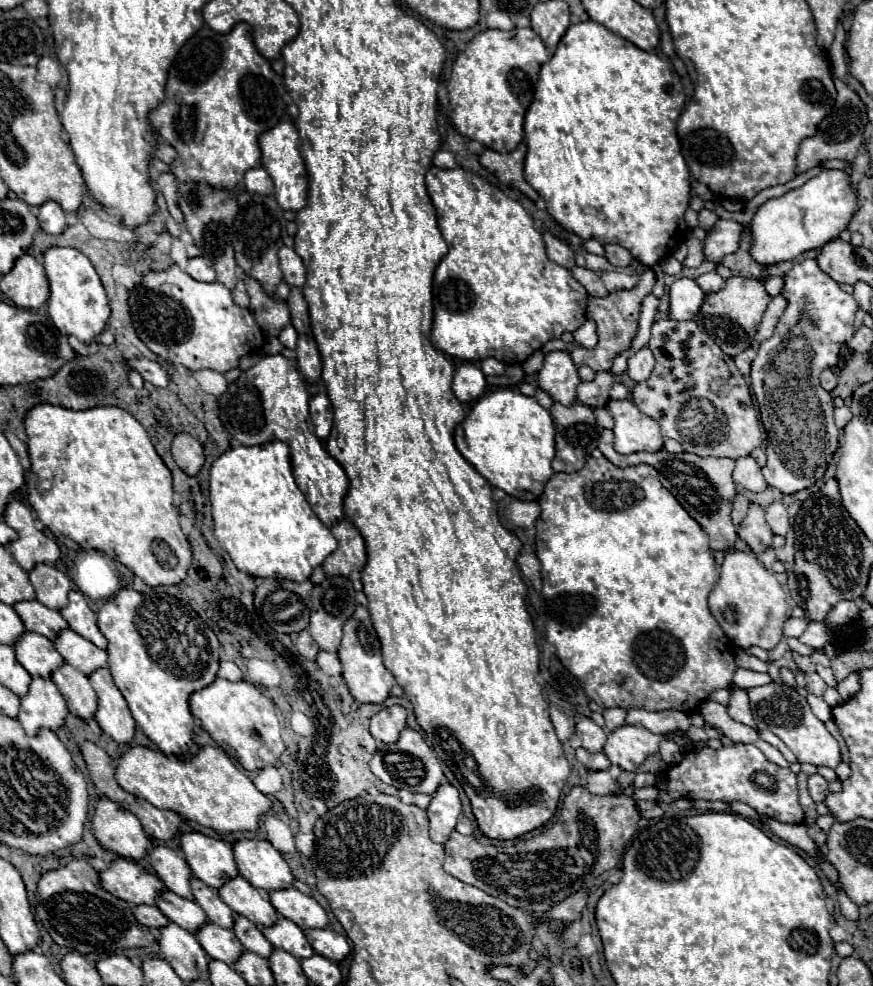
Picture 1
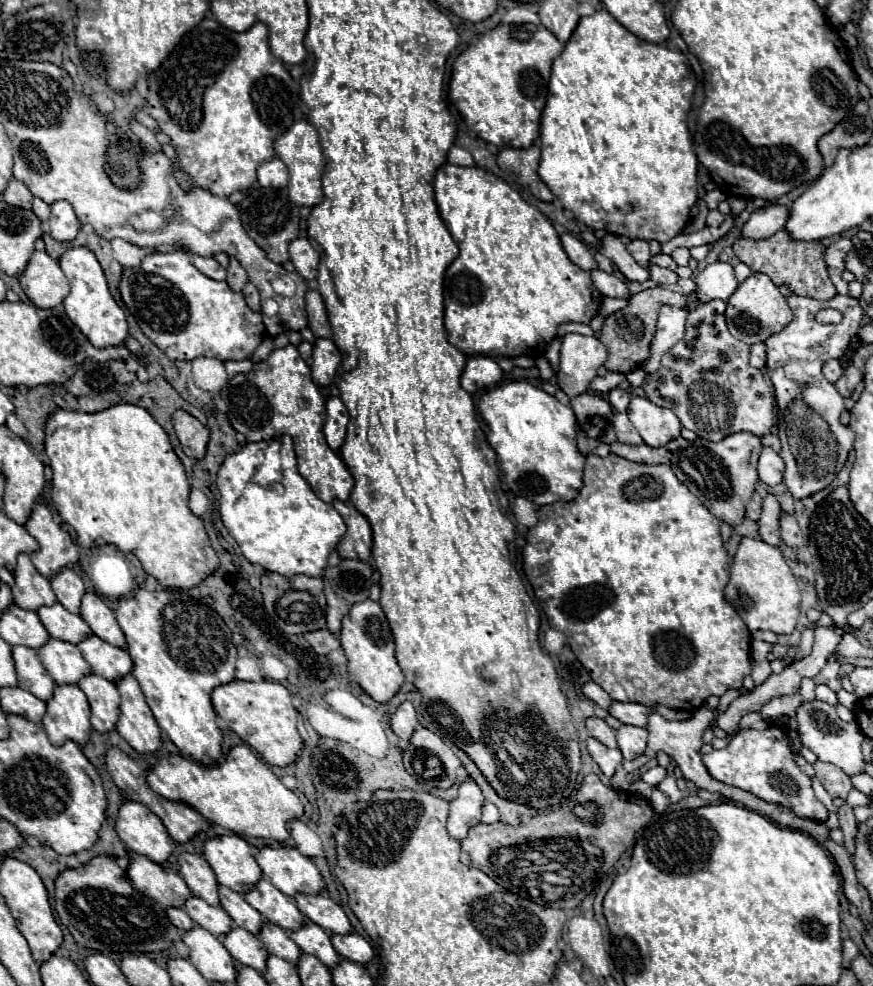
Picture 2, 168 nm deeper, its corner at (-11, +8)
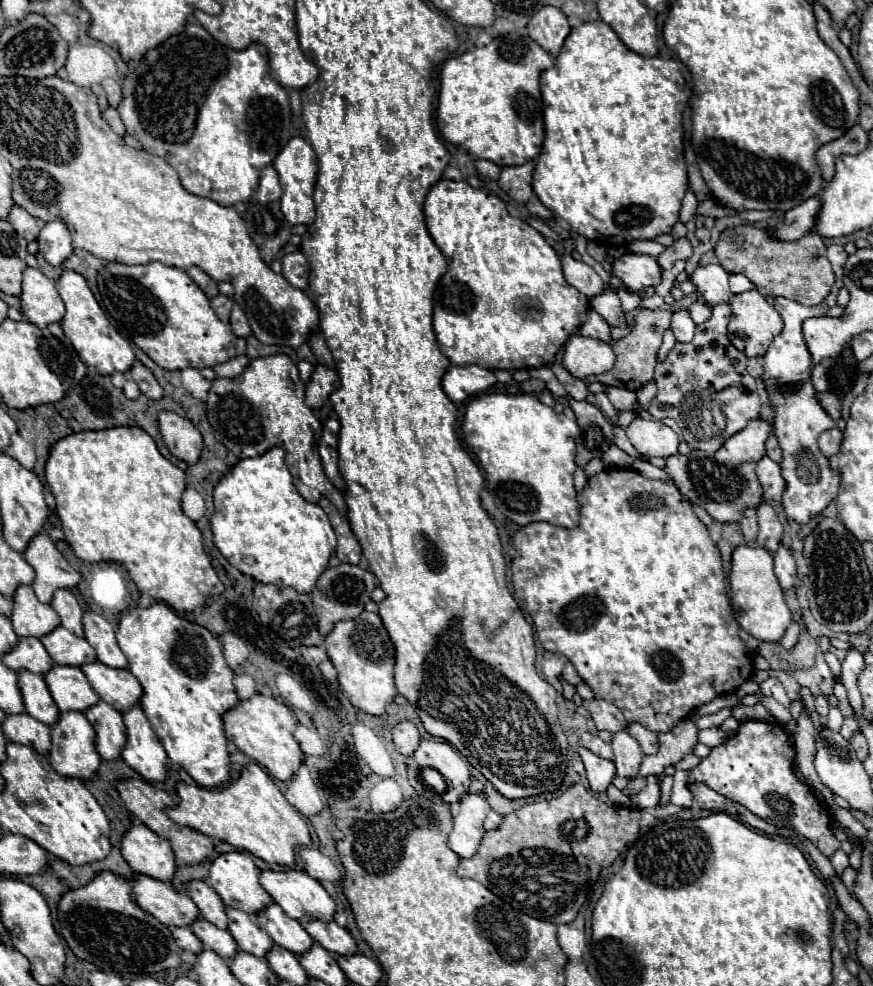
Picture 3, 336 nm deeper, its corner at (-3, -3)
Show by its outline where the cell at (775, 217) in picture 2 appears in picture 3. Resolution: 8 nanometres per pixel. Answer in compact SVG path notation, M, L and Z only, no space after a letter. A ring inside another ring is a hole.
M811 197L807 201L803 201L801 205L785 211L783 219L777 223L775 227L775 237L779 237L781 241L797 241L799 237L807 235L813 227L815 215L819 209L819 201L817 197Z

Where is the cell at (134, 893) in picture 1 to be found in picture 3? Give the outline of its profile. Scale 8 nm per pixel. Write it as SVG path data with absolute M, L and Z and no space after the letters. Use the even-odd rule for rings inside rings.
M147 875L133 879L135 903L157 917L167 927L187 927L199 917L197 905L187 893L179 893L171 883Z

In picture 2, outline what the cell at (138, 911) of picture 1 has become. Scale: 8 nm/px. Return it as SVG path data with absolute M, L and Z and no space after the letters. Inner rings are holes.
M167 908L167 916L171 918L173 926L177 926L179 930L191 930L195 926L195 922L187 916L187 912L183 908Z

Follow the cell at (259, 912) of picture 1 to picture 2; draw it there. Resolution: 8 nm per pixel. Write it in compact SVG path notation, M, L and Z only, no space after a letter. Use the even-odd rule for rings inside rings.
M261 878L261 882L249 894L245 894L245 898L263 914L263 918L281 926L283 930L299 930L305 924L305 916L295 906L295 900L277 890L267 878Z

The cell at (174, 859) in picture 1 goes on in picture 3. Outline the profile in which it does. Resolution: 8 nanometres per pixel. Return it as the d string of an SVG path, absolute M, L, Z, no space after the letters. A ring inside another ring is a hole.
M189 881L187 893L193 903L199 907L201 917L217 925L219 929L227 929L227 915L221 897L205 883L205 881Z

